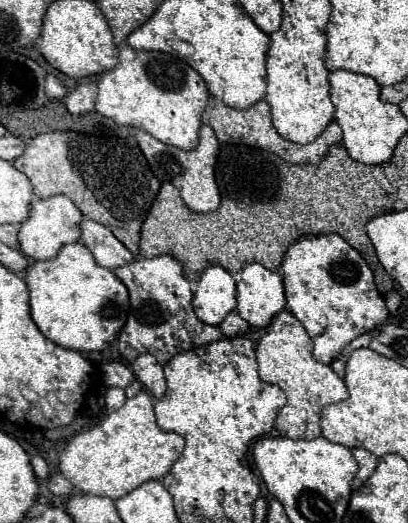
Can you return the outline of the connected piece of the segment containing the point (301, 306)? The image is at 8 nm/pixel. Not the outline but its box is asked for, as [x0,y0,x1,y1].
[283,235,389,363]

